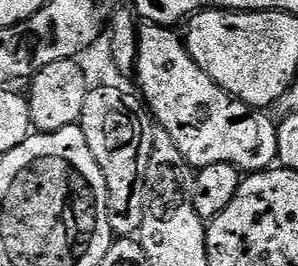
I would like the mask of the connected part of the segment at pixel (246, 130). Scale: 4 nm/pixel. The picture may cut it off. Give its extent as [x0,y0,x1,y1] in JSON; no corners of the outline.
[137,22,279,174]

